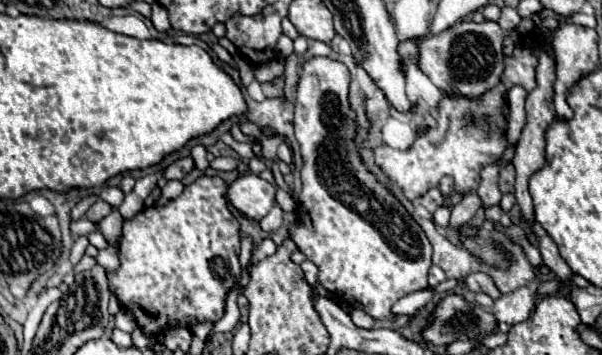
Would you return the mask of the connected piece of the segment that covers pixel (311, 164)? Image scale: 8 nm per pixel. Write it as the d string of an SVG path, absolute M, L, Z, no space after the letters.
M313 57L307 63L303 63L301 67L301 75L299 75L299 83L297 83L297 91L295 91L295 137L301 145L301 155L303 155L303 169L301 169L301 179L303 179L303 191L299 193L299 219L293 225L293 233L291 239L297 243L297 247L305 253L305 257L309 261L313 261L319 269L319 283L329 291L329 293L337 293L341 295L351 307L355 309L363 309L367 315L371 315L373 319L387 319L387 321L395 321L397 315L391 311L391 307L397 303L397 299L405 297L407 293L413 293L417 289L425 289L427 287L427 271L431 267L431 243L425 237L423 229L415 223L415 219L407 213L407 209L375 179L373 173L369 173L365 169L365 165L361 163L361 157L357 153L357 147L353 143L355 137L355 115L349 109L349 101L347 101L347 93L349 93L349 69L335 59L329 57Z

